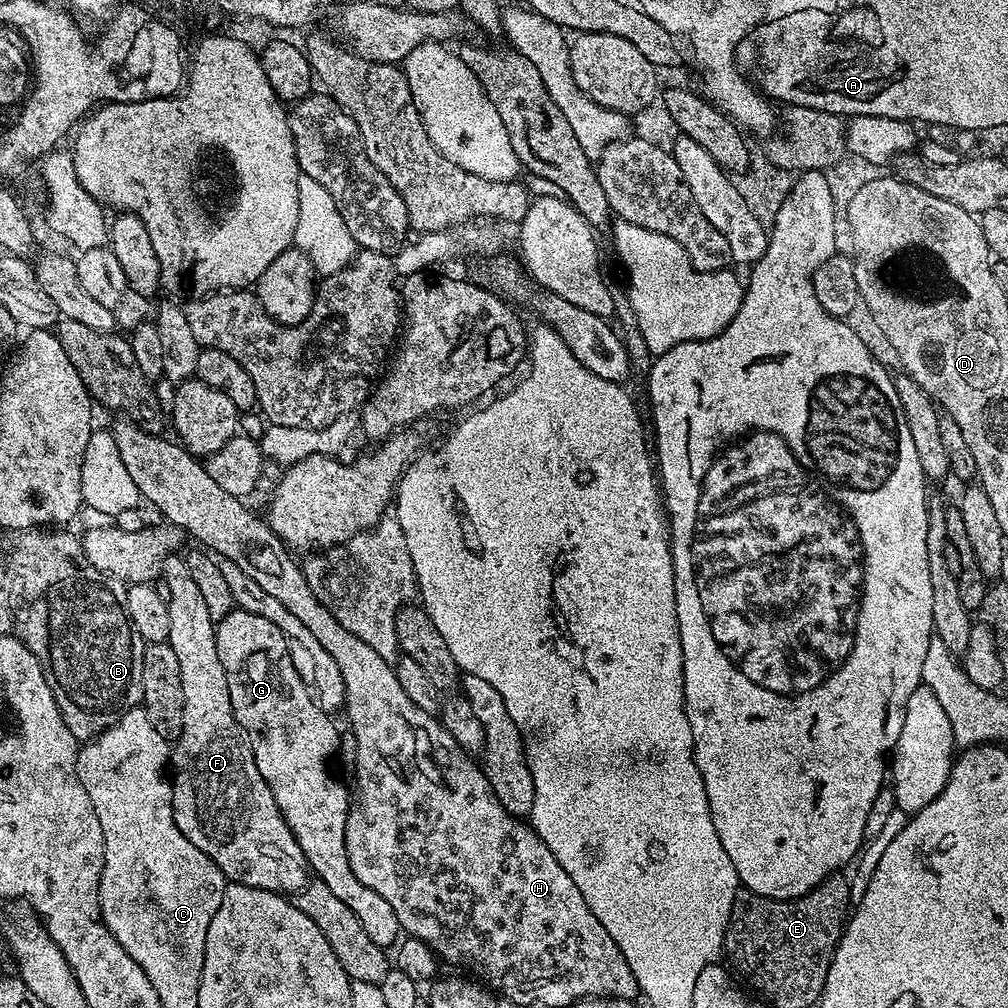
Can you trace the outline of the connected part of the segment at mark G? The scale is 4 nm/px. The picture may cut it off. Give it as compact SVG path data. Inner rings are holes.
M233 610L226 614L226 618L218 621L216 641L218 659L222 661L222 670L226 670L226 686L230 690L230 706L234 718L240 723L248 743L252 746L258 774L262 774L266 786L270 786L270 794L274 794L274 802L278 804L282 818L286 818L298 846L302 846L309 869L314 873L315 879L330 886L330 891L343 904L350 906L350 911L358 917L358 922L372 941L378 942L380 948L391 949L402 936L398 914L394 914L394 909L390 902L386 902L386 898L374 894L370 886L362 886L362 882L354 878L346 856L344 831L350 807L350 792L348 796L347 790L332 777L332 772L328 769L328 763L334 760L340 747L340 732L332 725L333 717L317 706L312 699L312 693L302 682L292 661L292 648L288 637L282 630L278 630L278 626L274 626L274 622L258 614Z

